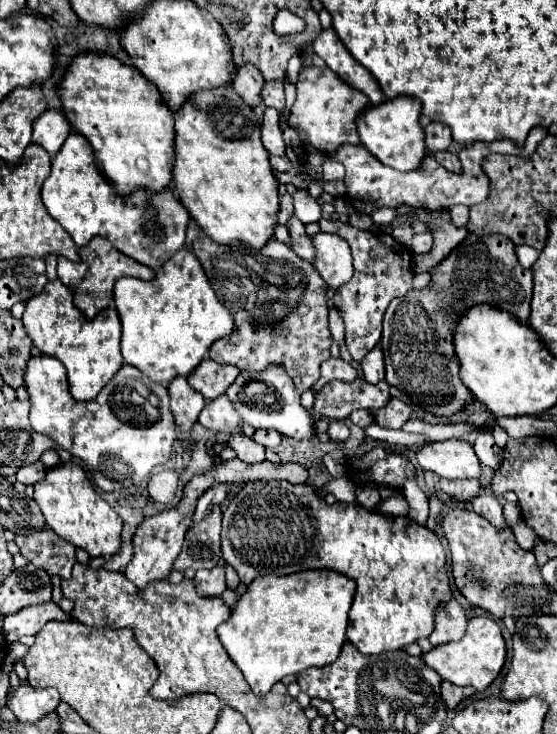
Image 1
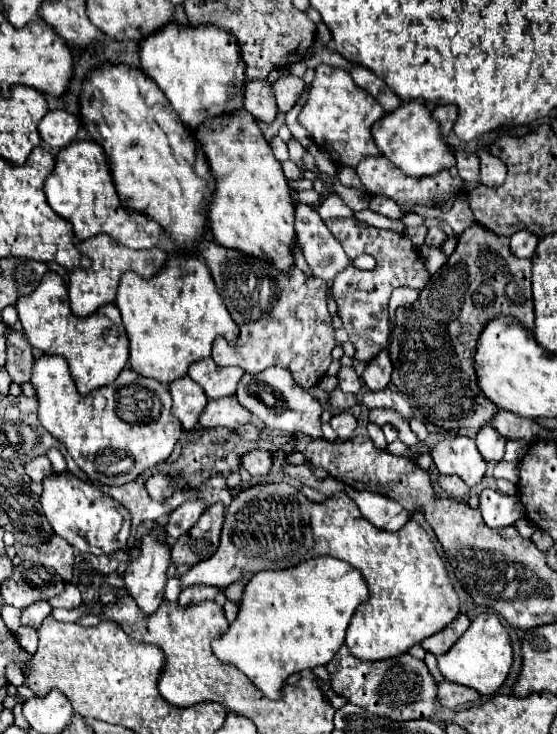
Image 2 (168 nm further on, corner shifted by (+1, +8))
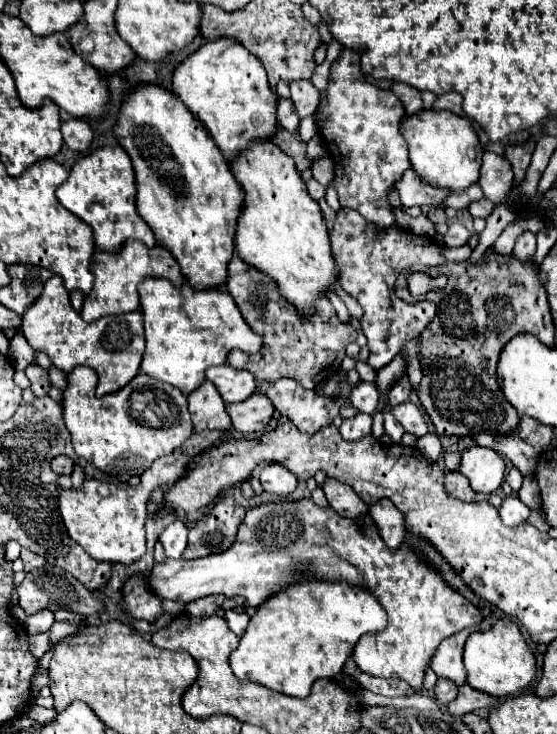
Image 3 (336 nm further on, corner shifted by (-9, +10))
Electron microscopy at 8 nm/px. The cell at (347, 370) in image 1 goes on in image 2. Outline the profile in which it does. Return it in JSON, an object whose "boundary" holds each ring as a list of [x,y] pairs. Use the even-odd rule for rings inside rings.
{"boundary":[[[342,367],[340,373],[338,373],[338,381],[340,381],[338,387],[348,395],[356,397],[360,393],[360,389],[362,389],[362,381],[358,379],[358,375],[356,375],[356,371],[352,367]]]}

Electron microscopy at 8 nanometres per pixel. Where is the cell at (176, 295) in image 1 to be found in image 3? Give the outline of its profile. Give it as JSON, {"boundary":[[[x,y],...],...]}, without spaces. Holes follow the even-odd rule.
{"boundary":[[[144,277],[138,285],[140,295],[140,311],[144,317],[144,335],[146,335],[146,353],[140,365],[140,371],[154,377],[156,381],[170,383],[178,387],[182,393],[192,393],[204,379],[204,371],[210,365],[222,365],[226,361],[228,351],[240,349],[246,353],[258,353],[258,347],[262,347],[262,339],[256,337],[256,333],[246,325],[244,317],[236,309],[234,299],[222,291],[222,289],[194,289],[188,281],[184,281],[180,287],[174,283],[168,283],[162,277]]]}

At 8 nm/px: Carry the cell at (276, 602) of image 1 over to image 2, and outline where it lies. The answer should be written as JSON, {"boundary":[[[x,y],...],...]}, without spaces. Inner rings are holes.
{"boundary":[[[314,557],[290,569],[260,571],[252,575],[244,589],[236,621],[230,623],[228,633],[214,639],[212,651],[222,663],[234,665],[238,671],[242,671],[268,699],[280,699],[286,679],[290,675],[300,673],[304,669],[314,669],[318,665],[326,665],[336,655],[336,651],[344,643],[346,627],[356,607],[366,601],[368,587],[360,571],[334,557]]]}

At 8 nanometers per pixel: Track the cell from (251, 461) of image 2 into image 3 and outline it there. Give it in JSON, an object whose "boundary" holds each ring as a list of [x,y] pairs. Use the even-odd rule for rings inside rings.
{"boundary":[[[272,461],[270,465],[264,465],[264,469],[260,471],[260,481],[264,491],[268,493],[276,493],[276,495],[288,495],[296,489],[296,475],[290,473],[284,465]]]}

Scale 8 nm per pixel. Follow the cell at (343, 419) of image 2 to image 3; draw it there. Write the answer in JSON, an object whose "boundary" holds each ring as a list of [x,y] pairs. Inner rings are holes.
{"boundary":[[[358,413],[356,417],[342,421],[340,433],[348,441],[360,441],[370,433],[370,427],[372,427],[372,417],[366,413]]]}

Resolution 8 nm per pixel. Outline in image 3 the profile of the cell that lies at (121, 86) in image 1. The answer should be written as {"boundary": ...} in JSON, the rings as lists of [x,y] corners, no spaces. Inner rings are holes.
{"boundary":[[[142,83],[124,95],[114,135],[132,159],[136,173],[136,209],[154,229],[156,241],[174,253],[184,277],[196,289],[220,287],[226,281],[228,259],[234,255],[236,219],[242,209],[244,191],[210,133],[206,133],[204,125],[186,109],[186,105],[182,105],[182,101],[178,101],[178,97],[174,97],[172,91],[162,85]]]}

